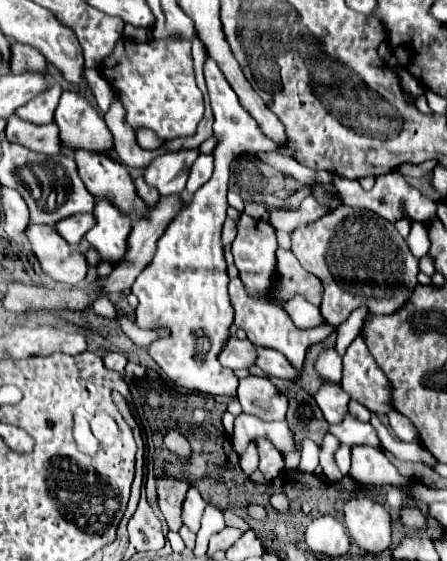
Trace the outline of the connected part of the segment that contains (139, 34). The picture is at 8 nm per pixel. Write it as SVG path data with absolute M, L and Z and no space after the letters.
M126 25L124 37L136 39L136 41L148 41L148 39L152 37L152 31L148 31L148 29L138 29L138 27L132 27L132 25Z

